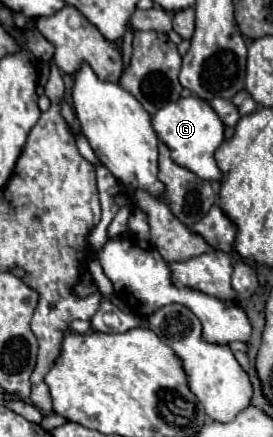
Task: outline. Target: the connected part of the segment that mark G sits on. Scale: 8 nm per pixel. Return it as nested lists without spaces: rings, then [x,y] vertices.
[[[188,96],[178,98],[178,102],[168,102],[162,110],[152,114],[152,126],[158,138],[170,148],[170,156],[178,166],[188,168],[208,182],[222,178],[222,172],[214,160],[214,150],[224,142],[224,124],[206,100]]]

